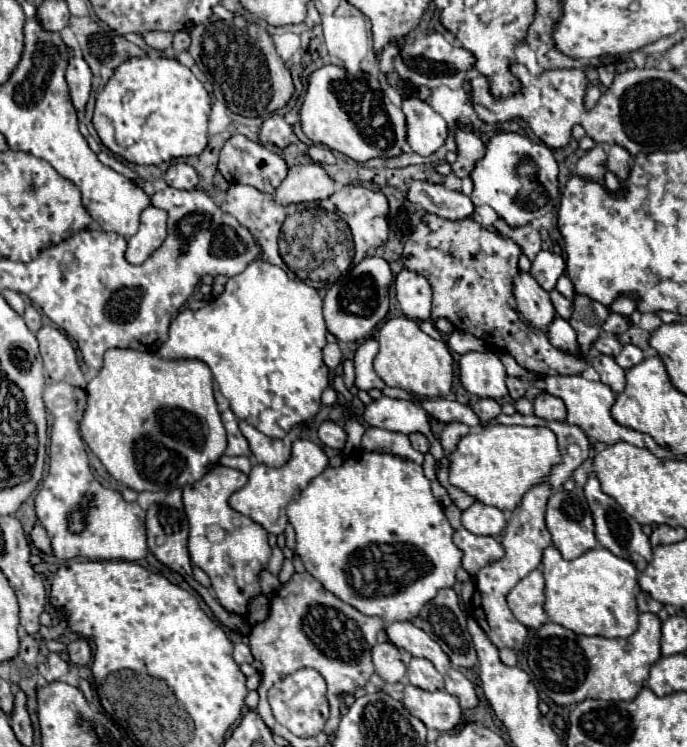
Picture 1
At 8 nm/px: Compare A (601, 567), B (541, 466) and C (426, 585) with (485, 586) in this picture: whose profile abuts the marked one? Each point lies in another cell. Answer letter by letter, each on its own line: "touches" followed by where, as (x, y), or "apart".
A: touches (542, 554)
B: touches (525, 493)
C: apart

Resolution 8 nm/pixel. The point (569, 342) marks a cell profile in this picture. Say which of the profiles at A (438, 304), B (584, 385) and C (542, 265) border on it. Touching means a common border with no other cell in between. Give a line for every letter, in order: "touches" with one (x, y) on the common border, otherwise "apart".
A: touches (562, 349)
B: apart
C: apart

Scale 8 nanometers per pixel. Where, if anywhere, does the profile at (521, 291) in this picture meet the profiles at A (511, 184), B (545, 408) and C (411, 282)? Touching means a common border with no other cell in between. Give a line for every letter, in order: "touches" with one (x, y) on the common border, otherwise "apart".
A: apart
B: apart
C: apart

